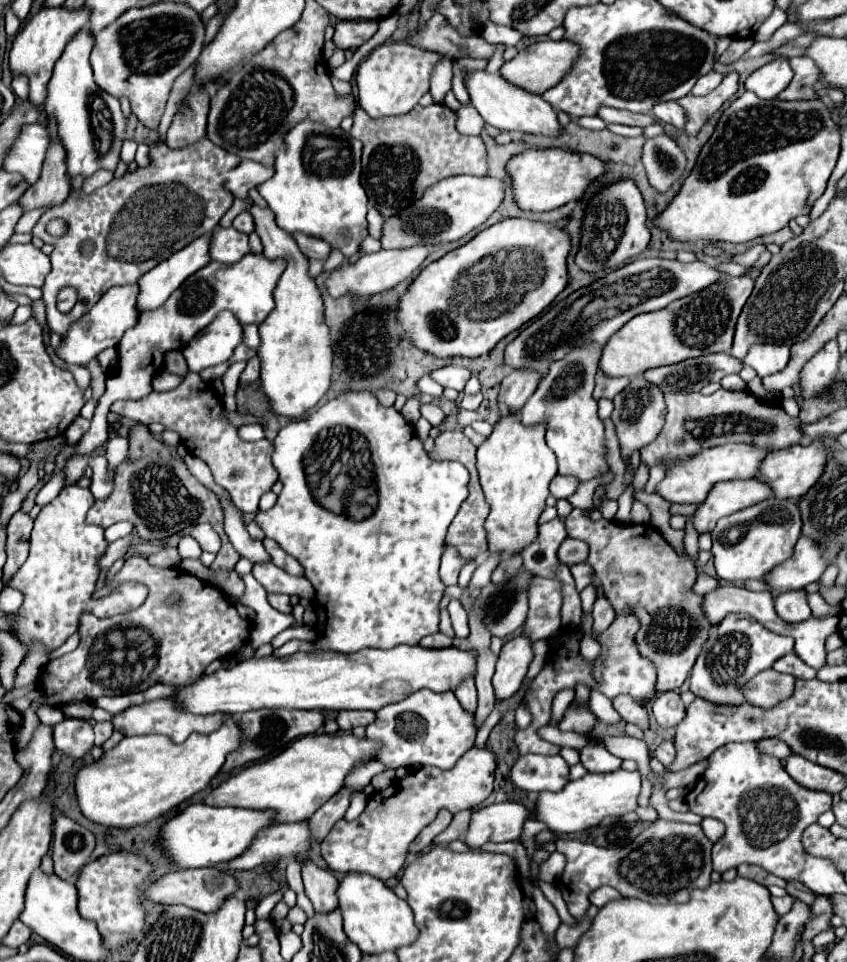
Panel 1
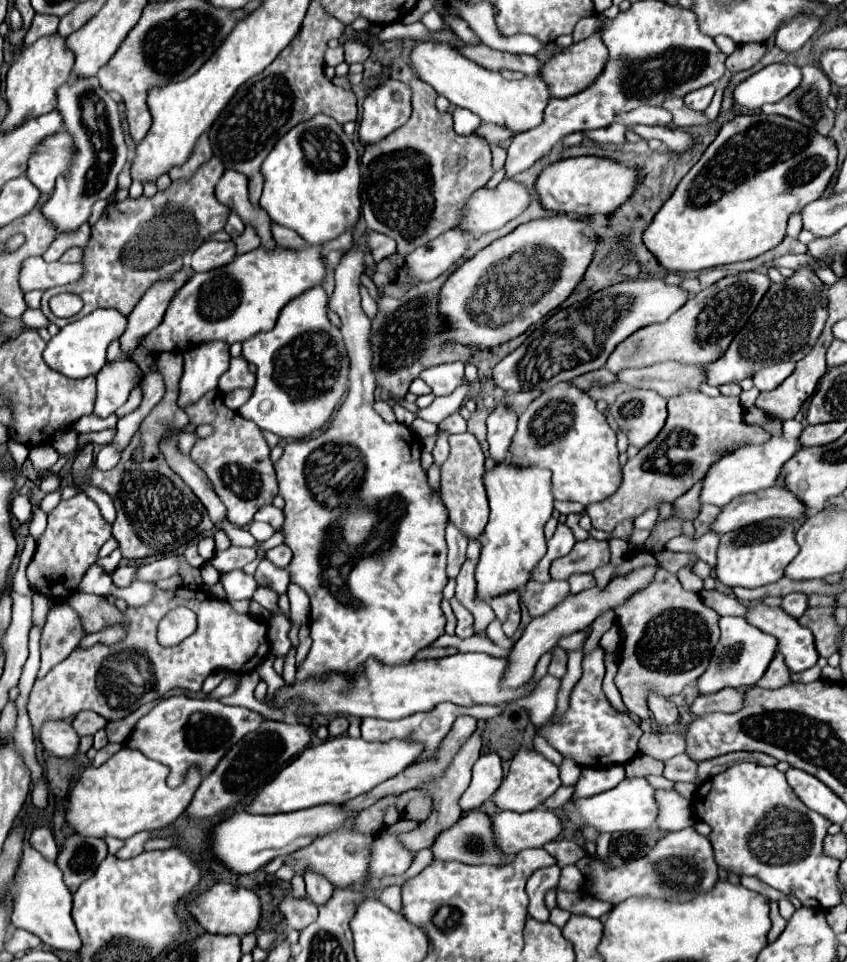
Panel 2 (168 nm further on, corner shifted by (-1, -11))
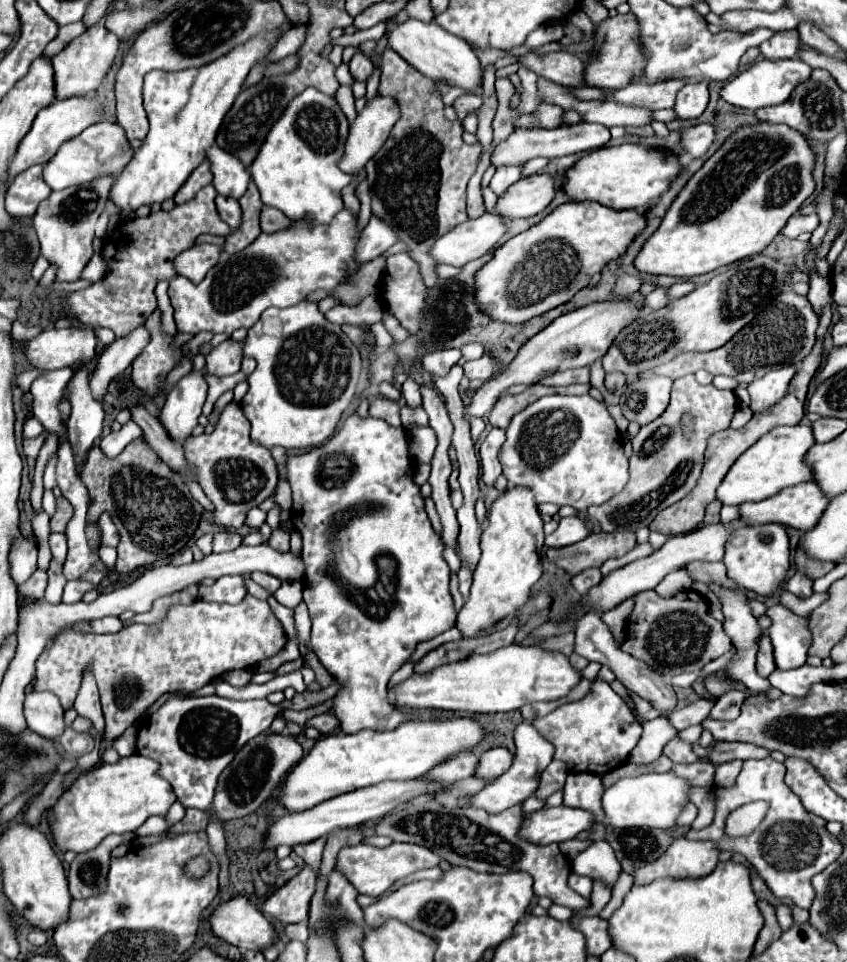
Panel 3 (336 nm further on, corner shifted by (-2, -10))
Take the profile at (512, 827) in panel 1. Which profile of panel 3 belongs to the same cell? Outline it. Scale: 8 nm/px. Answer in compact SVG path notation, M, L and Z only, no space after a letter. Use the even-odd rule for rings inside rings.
M560 805L526 815L526 823L522 825L522 835L524 839L530 839L534 843L550 845L574 839L580 831L592 829L596 825L598 821L592 811Z

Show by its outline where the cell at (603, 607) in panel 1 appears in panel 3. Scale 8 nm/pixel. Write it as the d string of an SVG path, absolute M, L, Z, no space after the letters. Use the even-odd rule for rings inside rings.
M602 679L594 681L592 691L584 699L564 703L532 723L544 739L556 745L554 759L566 763L568 773L606 775L608 771L626 763L628 753L634 749L642 733L642 725L636 721L632 709Z

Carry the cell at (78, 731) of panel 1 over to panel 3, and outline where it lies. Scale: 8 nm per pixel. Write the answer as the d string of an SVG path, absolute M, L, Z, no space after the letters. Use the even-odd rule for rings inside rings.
M30 689L24 701L24 717L28 727L38 735L48 735L48 739L60 739L64 733L64 709L58 697L50 691Z

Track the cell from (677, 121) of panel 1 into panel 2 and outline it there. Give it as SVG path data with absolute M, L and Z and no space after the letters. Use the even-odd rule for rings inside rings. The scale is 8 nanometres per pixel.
M637 108L625 116L617 116L621 124L649 124L649 126L669 126L673 122L665 108Z

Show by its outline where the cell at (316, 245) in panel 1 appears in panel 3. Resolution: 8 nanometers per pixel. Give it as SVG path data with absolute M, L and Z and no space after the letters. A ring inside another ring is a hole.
M262 207L260 211L260 229L264 233L274 233L280 231L282 227L290 227L290 219L286 219L286 215L282 215L282 211L274 209L274 207Z

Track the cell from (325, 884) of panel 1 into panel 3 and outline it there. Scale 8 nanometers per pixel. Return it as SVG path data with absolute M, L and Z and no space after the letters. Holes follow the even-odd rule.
M320 837L320 839L314 839L310 843L300 843L300 845L294 845L292 851L296 851L306 865L314 867L314 871L318 871L318 863L322 859L322 851L324 851L324 845L326 845L326 837Z

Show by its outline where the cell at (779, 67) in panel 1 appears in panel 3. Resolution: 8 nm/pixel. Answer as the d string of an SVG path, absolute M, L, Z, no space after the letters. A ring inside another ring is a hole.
M780 59L780 61L756 61L754 65L750 65L746 71L742 71L738 77L734 77L732 81L728 81L722 89L720 89L720 97L726 103L738 105L742 109L750 109L756 111L760 107L768 107L768 105L778 105L782 101L786 101L790 97L790 93L794 91L794 87L798 83L804 83L812 73L812 67L806 65L800 59Z

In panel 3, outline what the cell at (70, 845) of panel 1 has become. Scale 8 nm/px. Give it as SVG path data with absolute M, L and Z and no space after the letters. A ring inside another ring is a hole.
M133 832L123 835L112 834L106 837L94 851L80 853L72 861L70 871L68 871L72 899L86 899L86 897L96 897L104 893L108 867L110 867L110 851L116 845L133 843L136 838Z

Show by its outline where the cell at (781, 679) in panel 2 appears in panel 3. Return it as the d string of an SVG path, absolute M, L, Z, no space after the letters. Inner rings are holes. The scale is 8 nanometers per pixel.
M762 633L758 639L758 659L756 659L756 671L760 677L768 677L776 667L774 667L774 655L772 655L772 645L768 633Z

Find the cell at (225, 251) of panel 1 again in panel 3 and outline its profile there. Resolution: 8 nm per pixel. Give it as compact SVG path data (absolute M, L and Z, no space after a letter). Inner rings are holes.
M208 243L192 245L190 249L176 255L174 271L176 275L190 279L192 283L198 283L214 267L214 263L218 263L220 253L222 253L222 247L218 245L208 245Z

